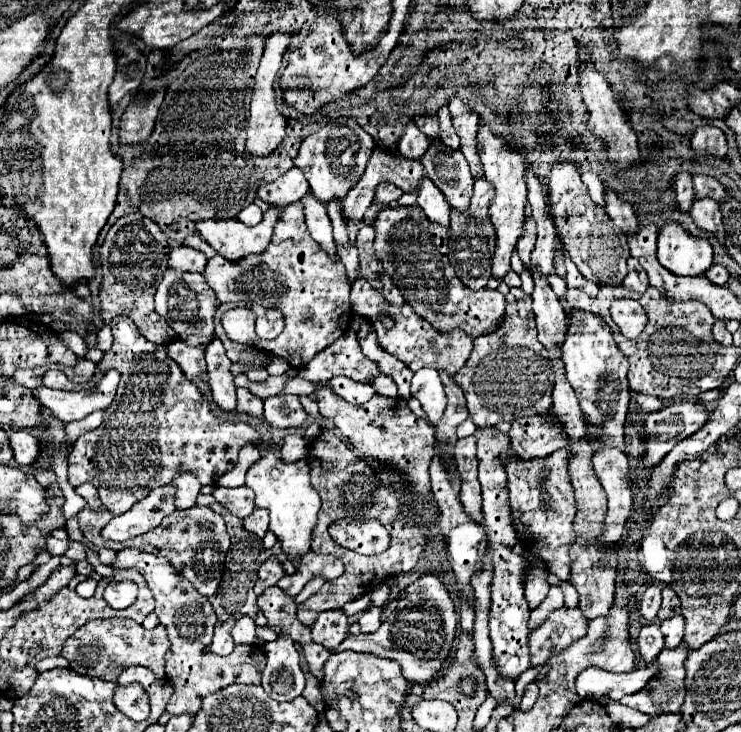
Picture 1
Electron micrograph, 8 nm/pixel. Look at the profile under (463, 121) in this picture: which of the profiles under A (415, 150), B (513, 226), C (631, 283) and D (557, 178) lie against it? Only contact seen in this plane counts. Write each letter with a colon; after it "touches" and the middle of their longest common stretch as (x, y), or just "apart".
A: apart
B: touches (477, 150)
C: apart
D: apart

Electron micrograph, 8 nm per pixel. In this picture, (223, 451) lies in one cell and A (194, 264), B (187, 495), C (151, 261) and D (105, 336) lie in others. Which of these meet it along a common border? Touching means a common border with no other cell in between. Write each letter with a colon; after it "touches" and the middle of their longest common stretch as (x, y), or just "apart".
A: apart
B: touches (189, 472)
C: touches (132, 324)
D: touches (112, 339)

